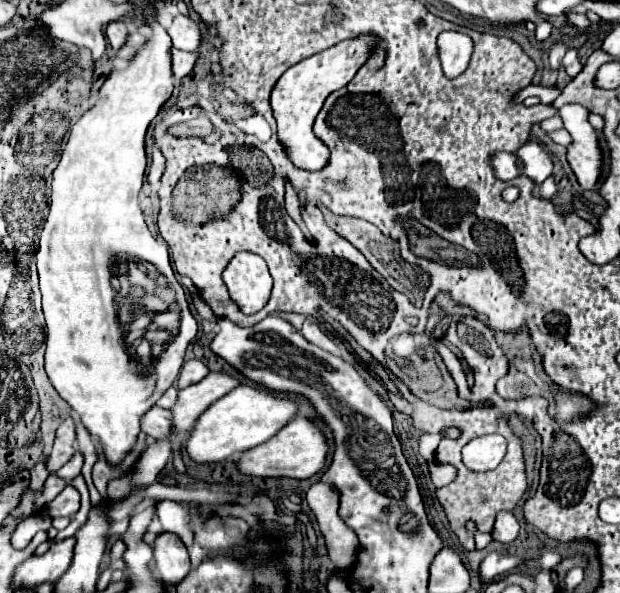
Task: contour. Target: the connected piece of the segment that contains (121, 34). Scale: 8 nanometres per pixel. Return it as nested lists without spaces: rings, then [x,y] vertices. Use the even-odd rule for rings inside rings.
[[[120,20],[110,22],[108,28],[106,28],[106,36],[108,36],[108,40],[110,40],[110,44],[112,44],[114,50],[118,50],[118,48],[124,44],[126,34],[128,34],[128,32],[126,32],[126,26],[124,26],[124,22],[120,22]]]

